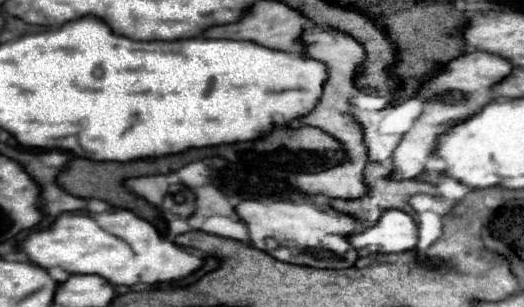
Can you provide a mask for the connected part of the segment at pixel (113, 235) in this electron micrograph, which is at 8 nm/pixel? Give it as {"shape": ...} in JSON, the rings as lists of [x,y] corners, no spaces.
{"shape":[[[126,209],[100,215],[90,211],[64,213],[50,229],[32,233],[18,249],[44,269],[62,267],[70,275],[100,275],[114,285],[170,283],[186,279],[204,265],[200,255],[160,235],[152,223]]]}

